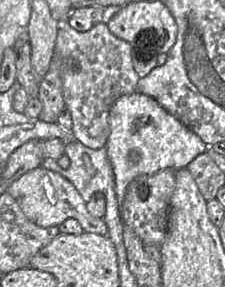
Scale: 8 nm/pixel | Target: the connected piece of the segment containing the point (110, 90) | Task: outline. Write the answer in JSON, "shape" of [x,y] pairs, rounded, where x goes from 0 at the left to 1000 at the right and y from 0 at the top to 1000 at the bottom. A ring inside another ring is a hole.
{"shape":[[[302,63],[258,73],[240,192],[271,209],[289,369],[316,397],[316,456],[333,484],[391,516],[431,523],[471,505],[489,460],[484,390],[498,366],[538,334],[609,317],[609,286],[622,268],[591,237],[587,167],[569,146],[507,125],[471,80],[444,77],[382,111],[351,111],[311,91]]]}

